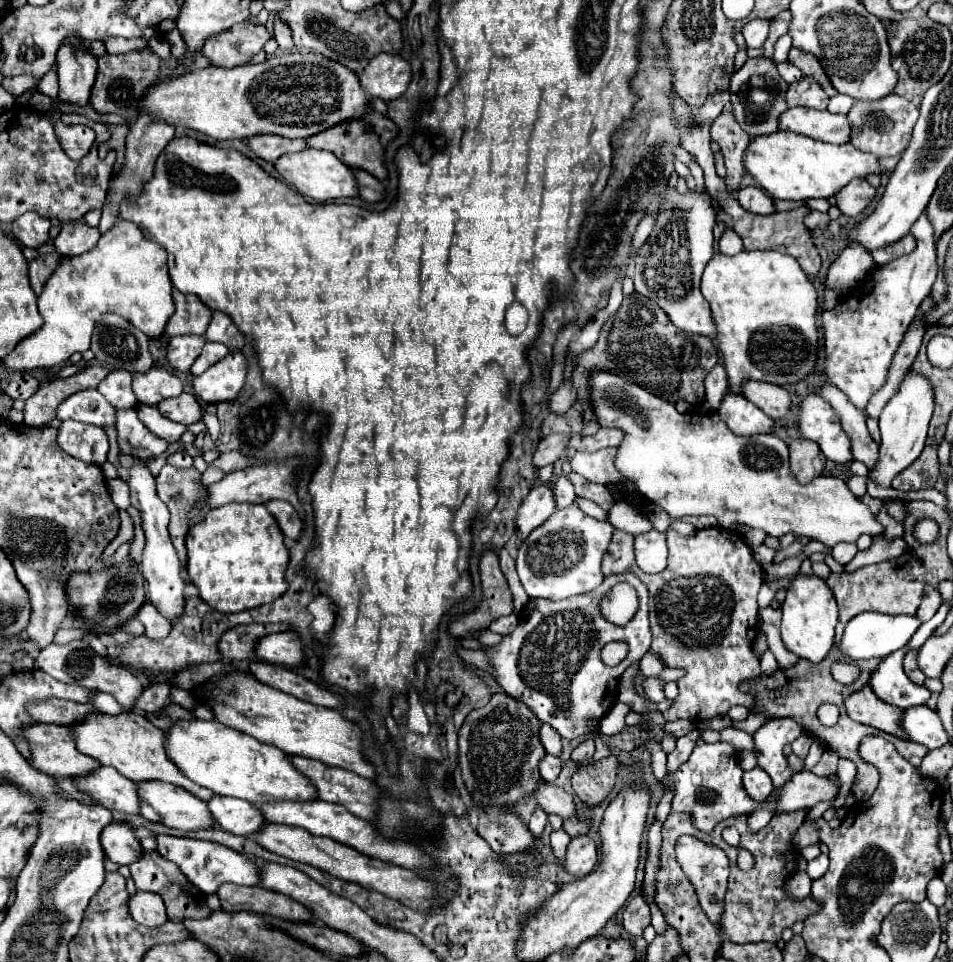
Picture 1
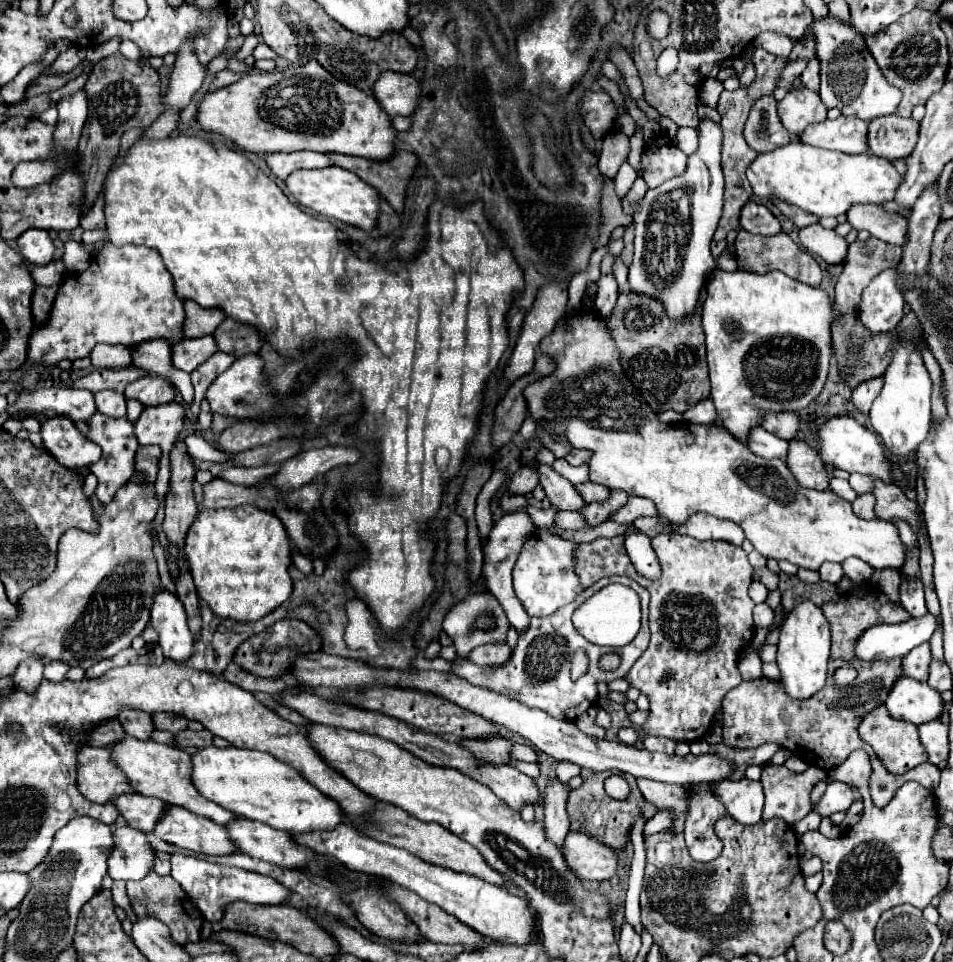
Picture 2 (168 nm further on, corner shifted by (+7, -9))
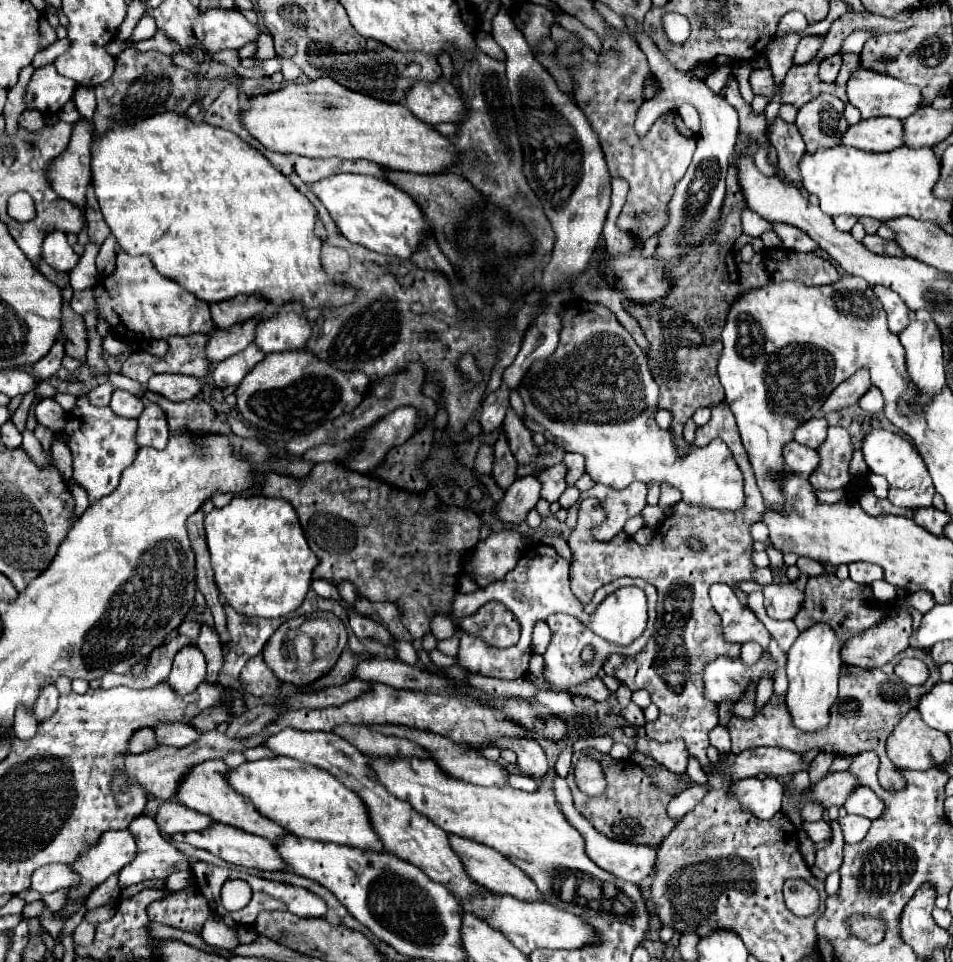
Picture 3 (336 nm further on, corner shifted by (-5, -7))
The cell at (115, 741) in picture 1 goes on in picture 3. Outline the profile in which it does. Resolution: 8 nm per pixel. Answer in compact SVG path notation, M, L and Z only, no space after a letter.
M208 760L208 762L202 762L202 764L198 764L198 766L194 766L190 770L190 774L186 776L186 780L178 788L176 798L184 806L188 806L188 808L192 808L196 812L214 816L214 820L220 822L220 824L228 824L228 826L246 830L250 834L256 834L256 836L262 836L262 838L270 840L272 844L278 844L288 834L288 830L284 830L280 824L272 822L270 818L262 816L250 800L246 800L238 792L234 792L234 788L226 780L226 774L228 772L230 772L230 766L226 766L224 760Z

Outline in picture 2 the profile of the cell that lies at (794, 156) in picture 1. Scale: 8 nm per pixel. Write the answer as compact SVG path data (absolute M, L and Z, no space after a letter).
M790 142L772 152L758 154L748 166L746 176L756 196L790 202L814 216L840 216L852 204L882 204L894 198L902 176L890 160L872 154L842 154L824 148L812 148L802 142Z

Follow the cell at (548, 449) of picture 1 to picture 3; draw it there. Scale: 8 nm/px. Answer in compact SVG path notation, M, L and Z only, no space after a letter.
M524 476L514 480L514 484L504 492L504 498L494 508L498 520L504 524L522 524L528 512L540 500L538 496L540 488L542 484L538 484L534 476Z

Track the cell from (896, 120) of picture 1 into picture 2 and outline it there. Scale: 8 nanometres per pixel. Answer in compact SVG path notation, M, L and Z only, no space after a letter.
M898 114L868 122L868 152L886 160L906 158L918 140L918 122Z

